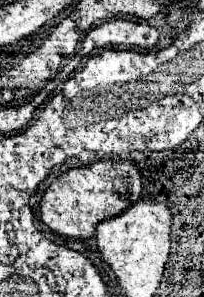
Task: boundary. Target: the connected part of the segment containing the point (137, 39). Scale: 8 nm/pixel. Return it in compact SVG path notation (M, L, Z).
M126 19L104 21L102 25L88 31L88 37L96 47L120 45L120 47L142 47L152 49L158 43L158 31L146 23L134 23Z

